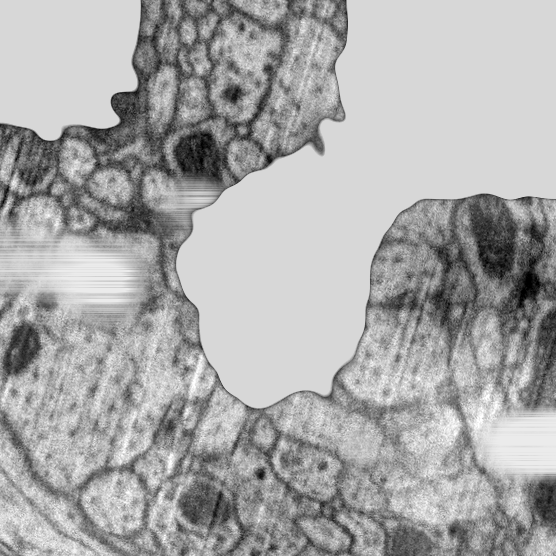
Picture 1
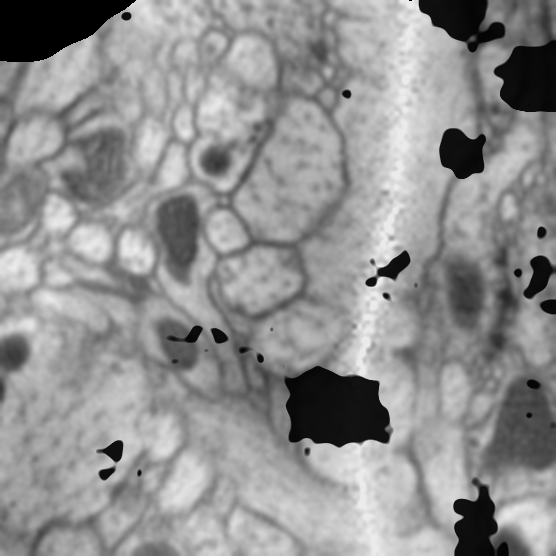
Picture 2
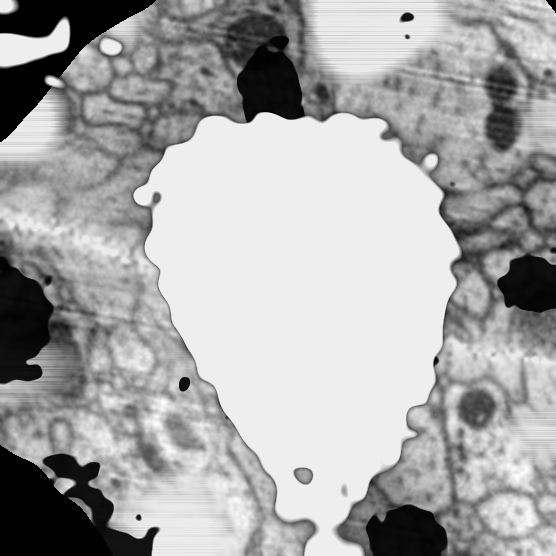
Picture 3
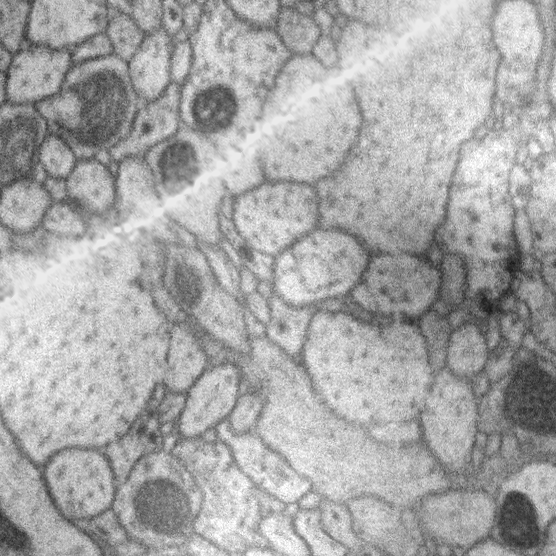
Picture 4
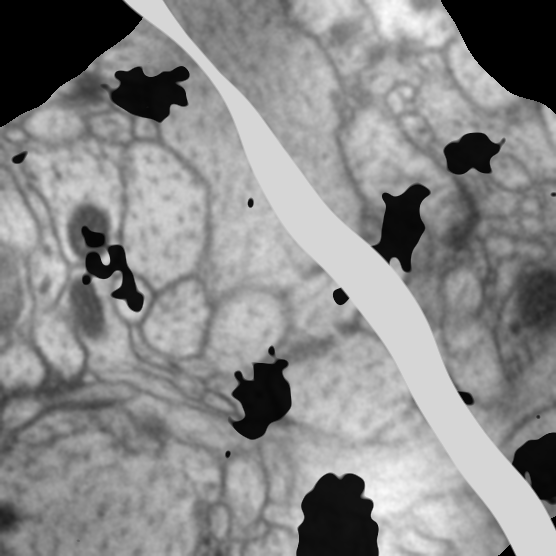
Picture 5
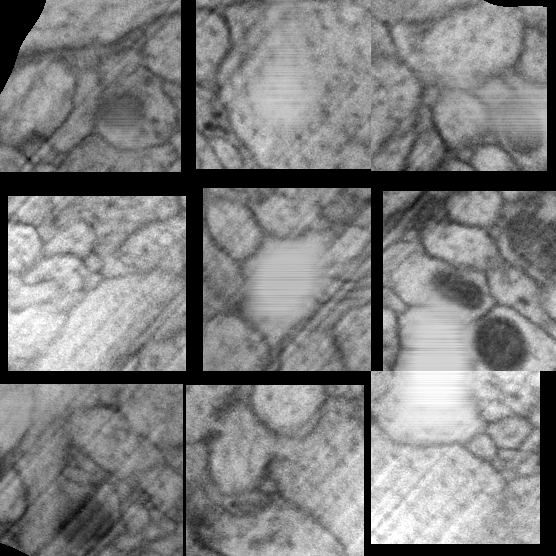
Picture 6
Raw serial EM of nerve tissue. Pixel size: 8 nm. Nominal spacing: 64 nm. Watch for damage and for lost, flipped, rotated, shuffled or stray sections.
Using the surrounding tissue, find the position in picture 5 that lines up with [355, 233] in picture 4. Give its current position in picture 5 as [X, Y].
[250, 293]

